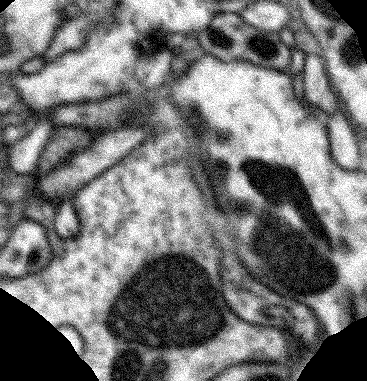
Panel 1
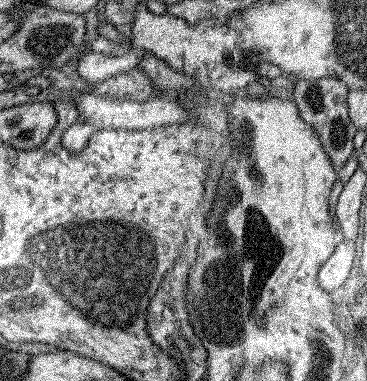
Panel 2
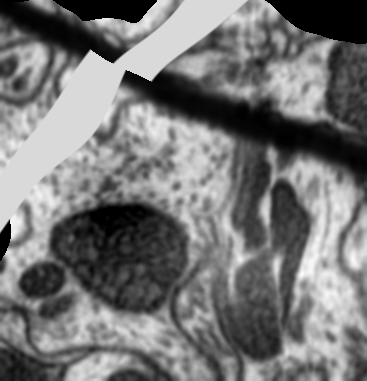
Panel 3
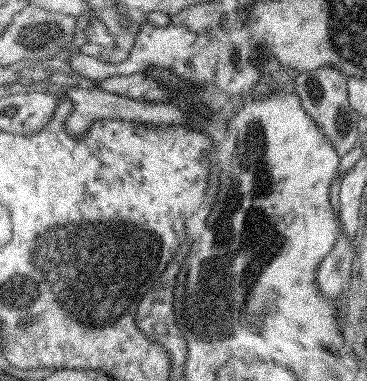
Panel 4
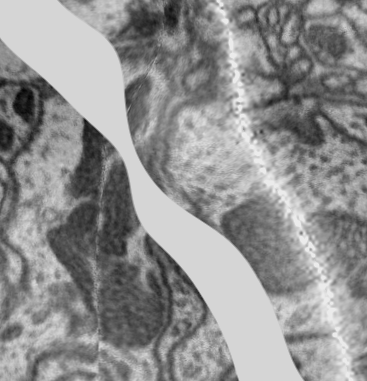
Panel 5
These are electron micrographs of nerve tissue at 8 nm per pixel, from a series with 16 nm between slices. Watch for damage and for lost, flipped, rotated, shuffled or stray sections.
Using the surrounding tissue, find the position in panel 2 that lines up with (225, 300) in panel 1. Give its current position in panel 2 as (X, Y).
(150, 306)

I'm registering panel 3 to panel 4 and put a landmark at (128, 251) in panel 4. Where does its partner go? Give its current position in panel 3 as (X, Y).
(147, 232)

